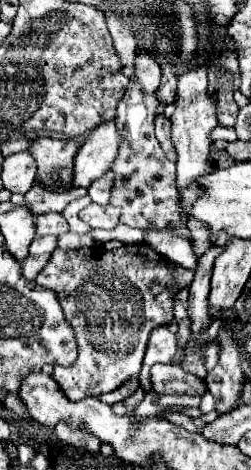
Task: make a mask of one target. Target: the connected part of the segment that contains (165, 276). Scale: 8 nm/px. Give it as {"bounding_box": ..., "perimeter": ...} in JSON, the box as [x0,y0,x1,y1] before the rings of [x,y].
{"bounding_box":[36,243,192,401],"perimeter":[[[140,243],[140,245],[122,245],[116,251],[108,251],[102,247],[70,249],[70,251],[56,249],[46,267],[38,273],[36,283],[42,287],[50,287],[58,295],[64,315],[76,331],[76,343],[78,343],[76,363],[72,367],[54,365],[52,373],[52,377],[60,385],[60,391],[70,401],[80,401],[90,395],[98,397],[102,393],[110,393],[130,377],[138,375],[150,333],[156,327],[172,323],[174,291],[178,291],[178,287],[186,287],[192,283],[192,271],[180,265],[170,269],[168,265],[170,265],[168,259],[158,255],[150,245]]]}

